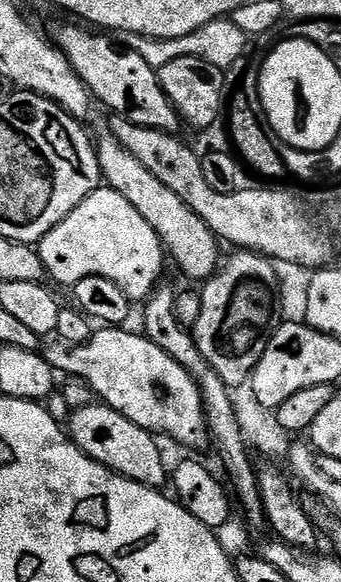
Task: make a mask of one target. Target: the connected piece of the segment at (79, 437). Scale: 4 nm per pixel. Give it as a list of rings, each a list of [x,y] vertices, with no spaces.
[[[96,401],[88,407],[76,407],[69,416],[69,438],[72,443],[85,452],[93,461],[110,471],[135,479],[138,483],[154,484],[159,471],[159,447],[156,436],[152,432],[141,429],[129,417],[117,413],[117,409],[107,406],[102,401]]]

